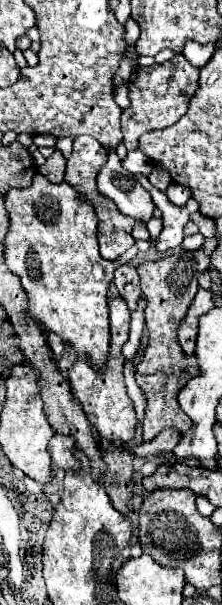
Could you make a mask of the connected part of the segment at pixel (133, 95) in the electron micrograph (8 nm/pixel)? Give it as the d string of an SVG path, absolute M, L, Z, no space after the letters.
M183 54L173 56L169 62L153 64L137 70L137 74L127 84L131 106L121 114L121 132L123 132L123 144L127 146L127 150L137 150L137 140L147 130L167 128L175 124L181 114L187 112L189 100L199 88L199 72L201 70L191 66Z

